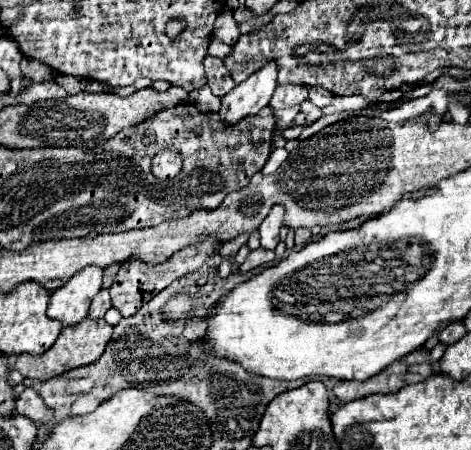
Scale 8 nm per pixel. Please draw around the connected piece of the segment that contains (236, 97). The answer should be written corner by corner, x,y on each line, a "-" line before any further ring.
268,62
262,70
254,72
254,76
236,84
226,96
222,96
222,106
218,110
220,120
232,126
242,118
254,116
264,106
268,106
276,90
276,72
278,70
274,62

